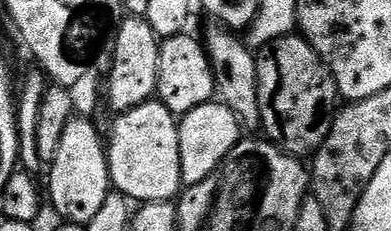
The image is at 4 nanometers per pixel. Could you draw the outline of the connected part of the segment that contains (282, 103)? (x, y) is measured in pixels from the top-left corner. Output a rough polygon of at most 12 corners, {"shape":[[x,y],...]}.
{"shape":[[298,33],[257,52],[271,143],[309,156],[340,107],[330,70]]}

